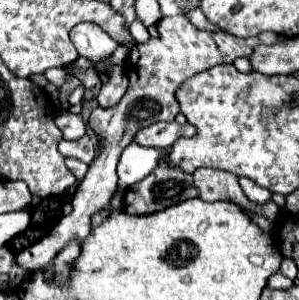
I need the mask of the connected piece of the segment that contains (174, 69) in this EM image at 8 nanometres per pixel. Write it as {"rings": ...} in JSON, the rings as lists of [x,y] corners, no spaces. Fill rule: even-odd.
{"rings":[[[172,16],[172,18],[162,18],[158,22],[158,38],[150,38],[144,44],[138,44],[128,60],[126,60],[126,74],[130,78],[130,86],[126,90],[126,94],[122,96],[120,104],[114,104],[110,108],[94,108],[90,118],[88,118],[88,126],[94,130],[94,134],[102,140],[102,148],[98,148],[96,158],[90,162],[90,168],[80,184],[80,190],[76,192],[74,200],[72,200],[72,212],[70,216],[60,218],[54,228],[50,228],[46,232],[46,236],[42,236],[36,244],[32,244],[30,248],[24,248],[22,252],[16,254],[16,262],[20,262],[20,266],[24,266],[24,270],[34,272],[38,268],[44,268],[50,264],[50,260],[72,240],[84,240],[90,232],[90,222],[92,216],[100,210],[108,208],[108,200],[112,198],[114,190],[116,190],[116,164],[120,160],[122,150],[132,142],[134,134],[144,128],[144,126],[152,126],[154,122],[160,120],[174,120],[178,114],[180,104],[176,102],[176,90],[180,86],[180,82],[184,82],[186,78],[192,78],[212,66],[218,64],[232,64],[236,58],[240,56],[250,56],[252,50],[262,42],[262,44],[276,44],[278,42],[278,34],[276,32],[264,32],[260,34],[262,40],[256,38],[236,38],[224,30],[200,30],[196,28],[188,18],[184,16]]]}

